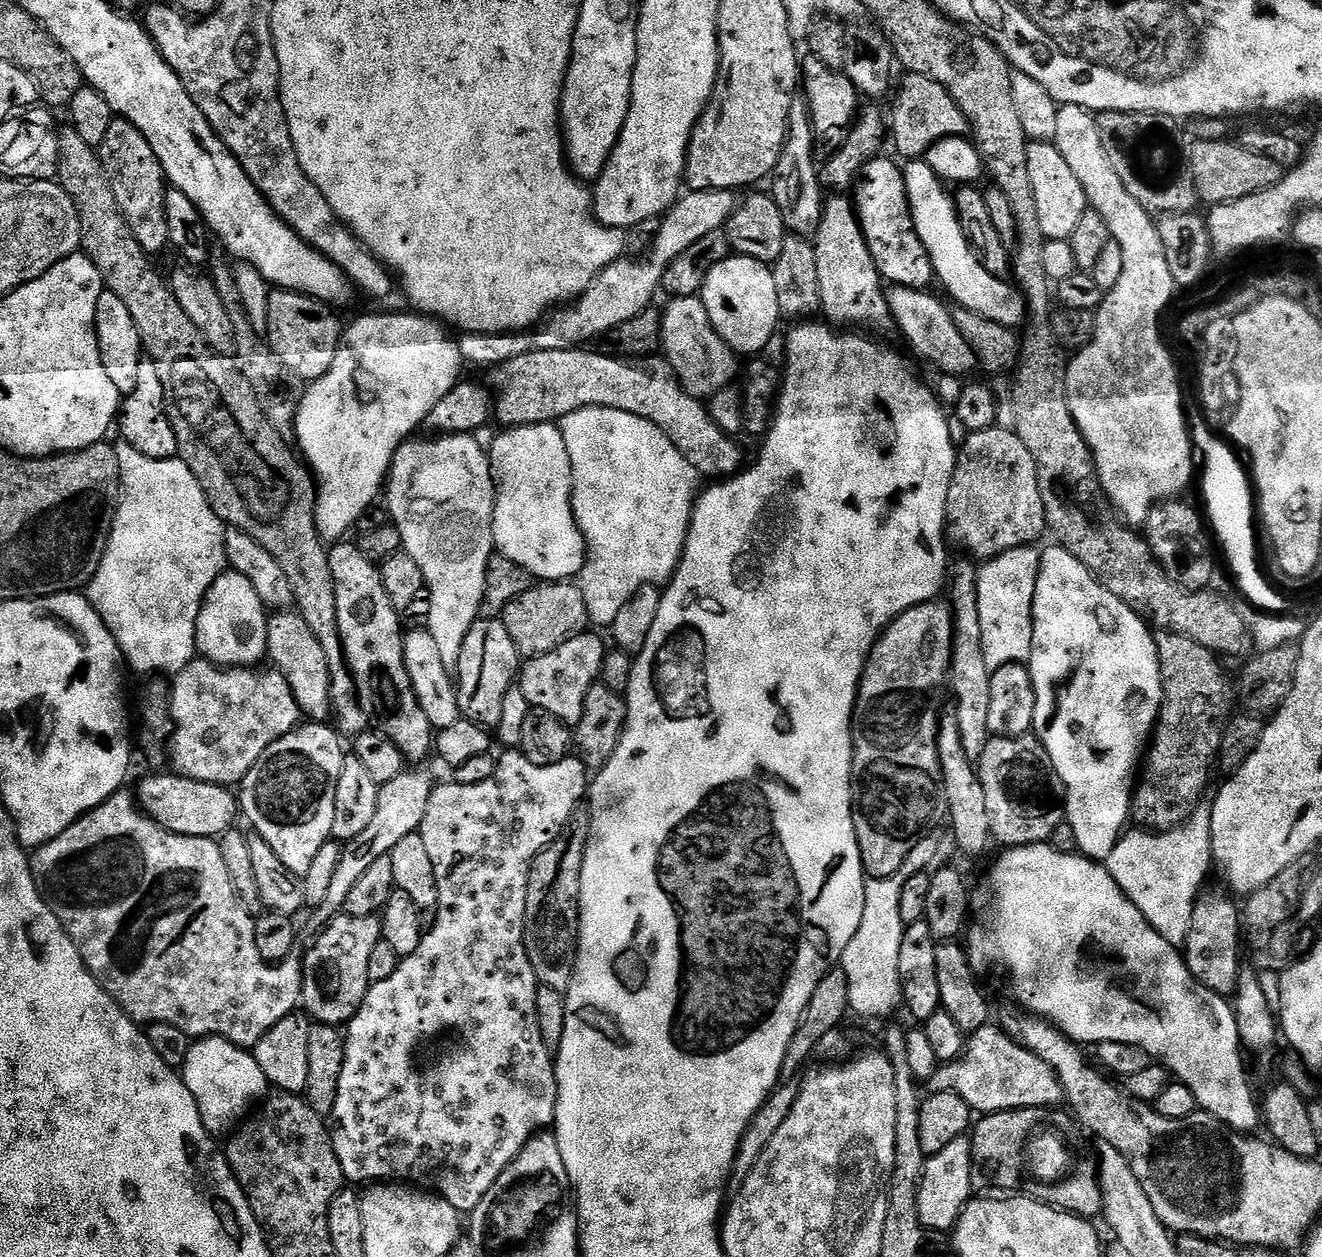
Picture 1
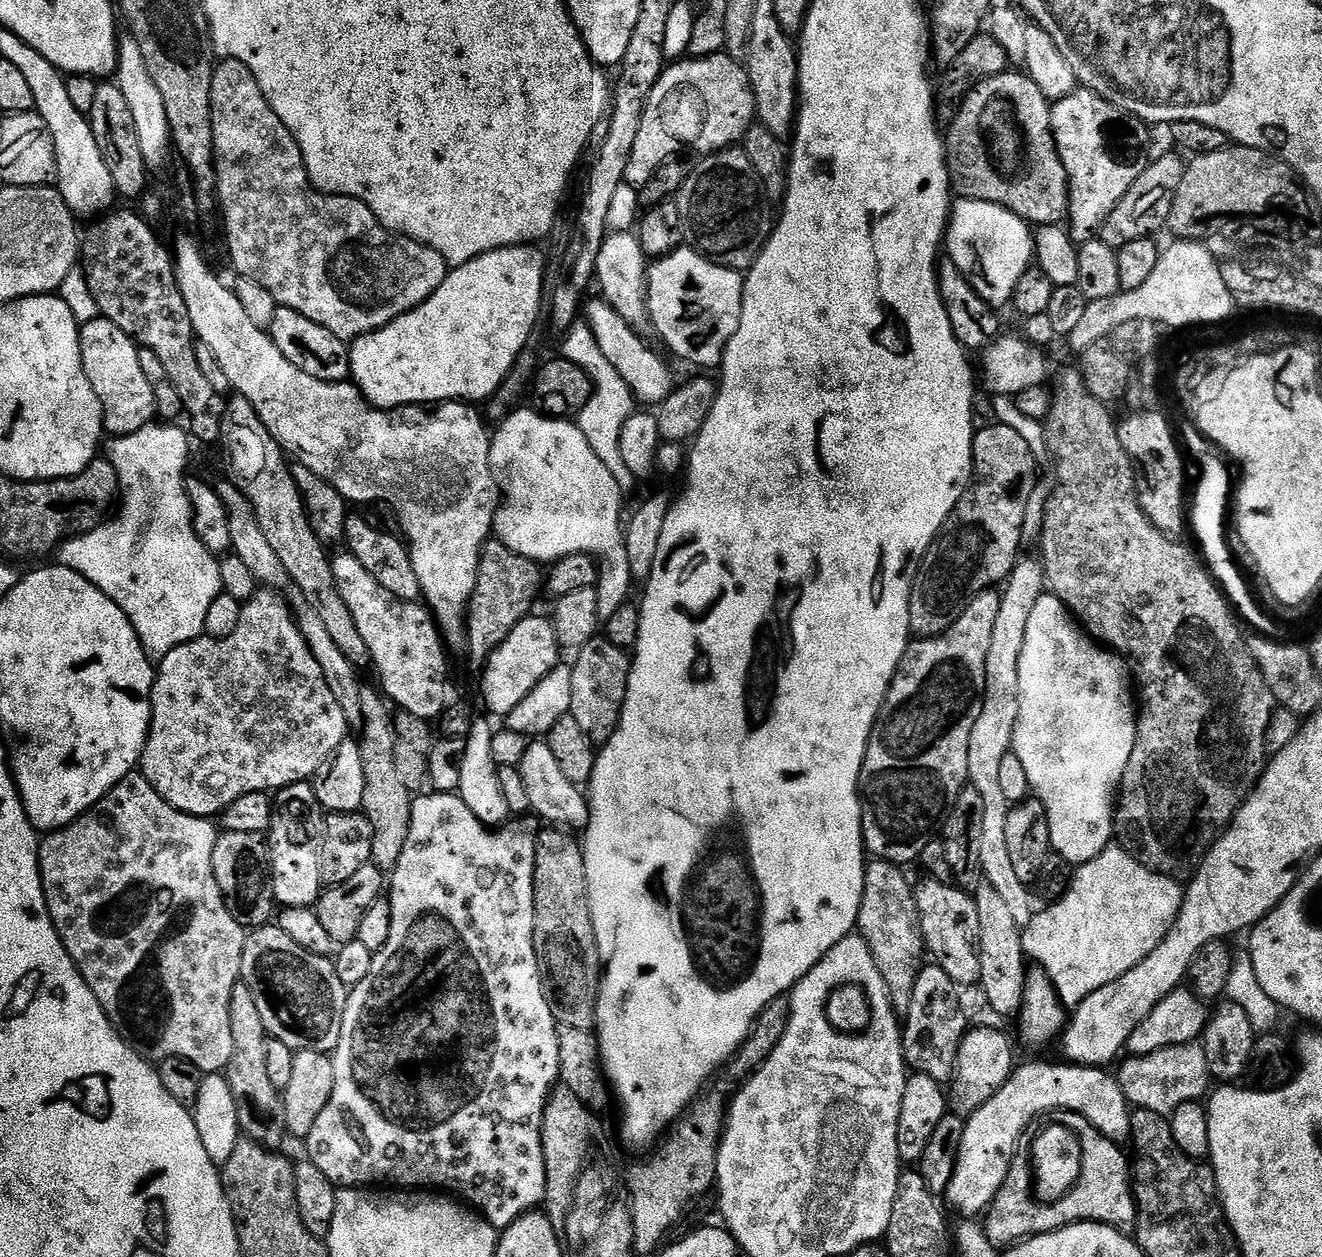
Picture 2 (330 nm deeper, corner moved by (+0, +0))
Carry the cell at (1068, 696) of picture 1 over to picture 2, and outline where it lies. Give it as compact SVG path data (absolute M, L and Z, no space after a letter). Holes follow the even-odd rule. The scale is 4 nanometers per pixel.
M1045 594L1038 598L1034 610L1030 613L1030 623L1026 626L1026 642L1022 642L1022 658L1018 658L1018 722L1014 726L1012 747L1016 757L1022 762L1026 774L1030 777L1030 786L1035 799L1041 800L1050 822L1050 838L1055 855L1069 860L1072 866L1085 864L1100 855L1103 848L1109 847L1114 836L1114 801L1118 796L1120 779L1124 776L1126 762L1130 762L1130 754L1136 741L1137 709L1134 707L1134 688L1130 683L1130 668L1123 656L1101 646L1080 627L1075 616L1057 597Z

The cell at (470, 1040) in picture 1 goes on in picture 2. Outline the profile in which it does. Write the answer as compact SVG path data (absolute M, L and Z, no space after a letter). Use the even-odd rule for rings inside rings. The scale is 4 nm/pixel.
M433 791L432 796L424 795L413 799L412 821L406 842L396 867L390 872L390 938L386 938L386 946L373 955L370 974L366 974L366 978L362 978L362 982L358 982L358 986L348 993L342 1018L342 1038L338 1038L336 1051L331 1053L334 1090L330 1094L330 1102L326 1102L326 1110L318 1114L314 1130L310 1130L306 1137L306 1156L334 1185L345 1188L395 1186L400 1190L443 1190L471 1206L497 1230L503 1230L509 1228L519 1216L525 1216L543 1205L546 1158L542 1154L540 1131L544 1107L560 1080L560 1033L550 1010L550 1002L546 1002L538 958L534 954L534 866L538 824L535 819L516 818L499 830L493 830L474 818L470 806L462 802L460 795L437 791Z

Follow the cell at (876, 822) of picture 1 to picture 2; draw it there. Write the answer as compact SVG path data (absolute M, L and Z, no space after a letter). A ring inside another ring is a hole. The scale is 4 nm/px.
M989 590L979 592L972 601L962 610L958 622L950 626L942 634L916 638L909 643L907 650L902 654L898 670L888 687L888 693L884 699L884 705L880 707L880 713L876 719L876 725L872 727L872 733L866 746L866 754L860 771L860 817L862 818L862 834L864 835L864 847L875 859L885 860L891 864L908 866L908 863L919 861L922 850L937 835L938 825L947 816L952 803L958 798L958 794L968 784L968 767L970 766L970 730L974 730L974 722L978 722L978 714L982 714L982 702L986 690L986 653L990 650L990 642L994 631L994 622L998 618L998 606L1000 605L1000 592Z

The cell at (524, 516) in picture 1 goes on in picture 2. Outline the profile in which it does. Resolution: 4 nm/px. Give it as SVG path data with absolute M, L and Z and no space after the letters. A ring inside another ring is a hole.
M521 410L513 411L511 414L499 421L500 428L491 437L492 449L490 450L490 462L492 463L492 470L497 474L502 474L502 492L503 499L501 499L500 506L496 510L496 522L494 525L495 535L506 545L512 552L522 554L526 558L535 560L537 562L555 562L564 556L570 554L582 554L585 552L587 556L593 557L600 569L600 579L596 581L596 593L598 594L598 614L601 621L609 620L614 614L614 610L618 610L623 604L629 603L630 597L634 587L632 578L632 571L630 570L630 557L626 554L626 546L624 545L624 528L622 527L622 516L620 520L620 495L622 489L617 482L614 472L607 468L606 465L598 458L598 454L594 454L593 448L590 446L587 435L575 423L571 424L571 419L568 418L549 418L547 415L536 412L520 412ZM523 440L548 440L548 456L539 456L536 452L519 452L516 447L519 446Z

